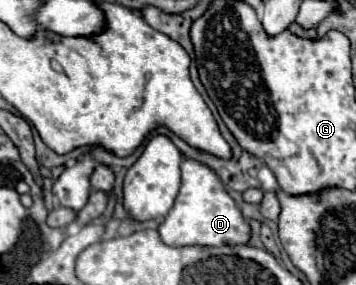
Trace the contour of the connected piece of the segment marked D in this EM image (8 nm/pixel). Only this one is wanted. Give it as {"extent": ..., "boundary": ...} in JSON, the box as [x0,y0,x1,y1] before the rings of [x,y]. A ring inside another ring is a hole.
{"extent":[158,161,250,247],"boundary":[[[182,161],[182,183],[176,195],[174,207],[160,223],[158,233],[160,239],[170,247],[186,247],[186,245],[206,245],[206,247],[220,247],[220,245],[240,245],[248,243],[250,227],[242,219],[242,213],[234,199],[226,193],[218,175],[200,165],[196,161]]]}

